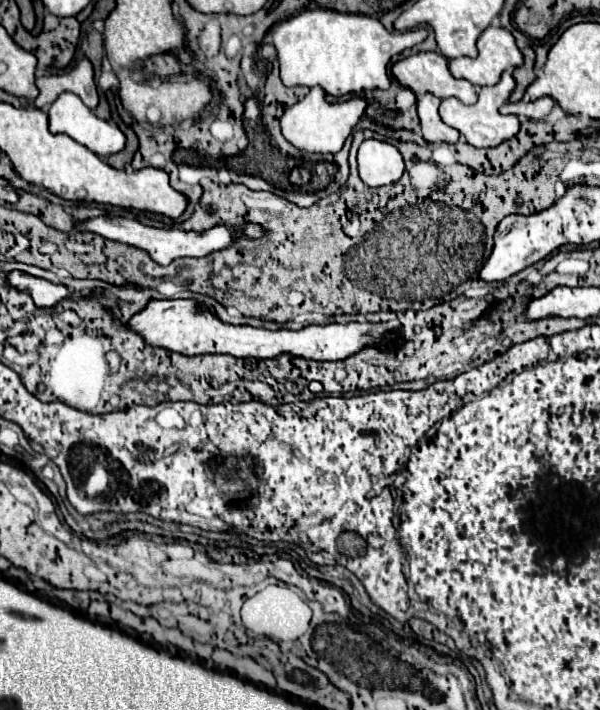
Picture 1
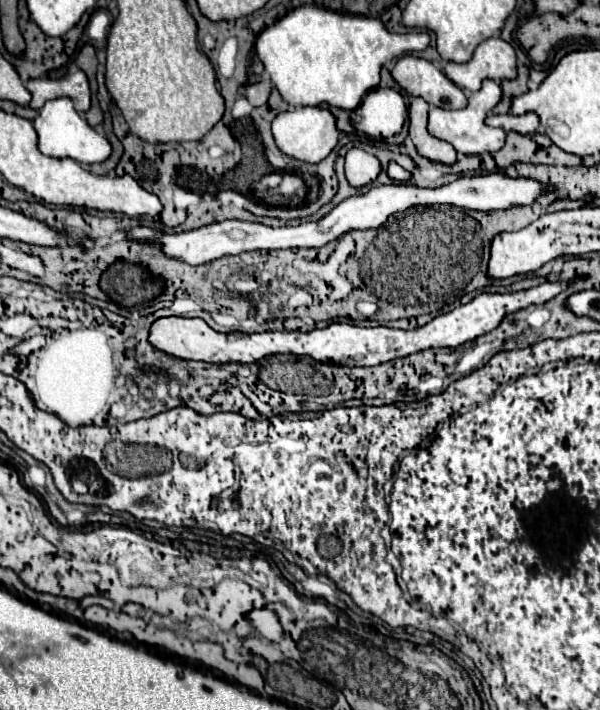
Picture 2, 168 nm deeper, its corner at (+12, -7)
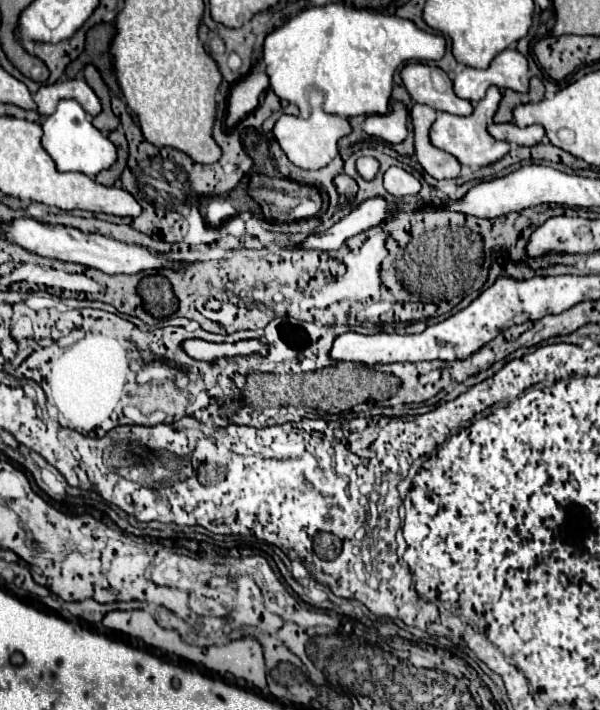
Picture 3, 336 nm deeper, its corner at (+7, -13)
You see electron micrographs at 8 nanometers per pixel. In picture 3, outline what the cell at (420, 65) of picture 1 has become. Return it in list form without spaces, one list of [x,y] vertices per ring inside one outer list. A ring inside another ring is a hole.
[[[408,63],[400,71],[400,77],[416,103],[424,103],[436,111],[446,111],[452,115],[472,113],[472,103],[456,97],[452,81],[442,69],[426,63]]]

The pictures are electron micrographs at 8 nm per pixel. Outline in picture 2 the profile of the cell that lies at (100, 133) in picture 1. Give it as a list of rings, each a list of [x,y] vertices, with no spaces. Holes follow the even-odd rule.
[[[53,99],[53,101],[47,101],[45,107],[39,111],[39,117],[33,121],[35,125],[35,131],[39,135],[39,149],[41,153],[49,155],[49,157],[71,157],[75,159],[77,163],[85,163],[85,165],[91,165],[91,163],[101,163],[105,161],[109,155],[111,155],[111,145],[109,141],[99,135],[73,107],[73,101],[71,99]]]

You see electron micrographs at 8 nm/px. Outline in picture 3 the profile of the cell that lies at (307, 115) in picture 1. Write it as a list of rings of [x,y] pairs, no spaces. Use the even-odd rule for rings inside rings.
[[[324,111],[312,113],[308,119],[294,117],[294,115],[282,115],[274,125],[274,137],[280,143],[282,151],[288,155],[288,159],[302,167],[302,169],[322,169],[326,167],[336,155],[338,155],[338,139],[348,135],[352,131],[348,119],[342,119],[338,115],[328,115]]]

